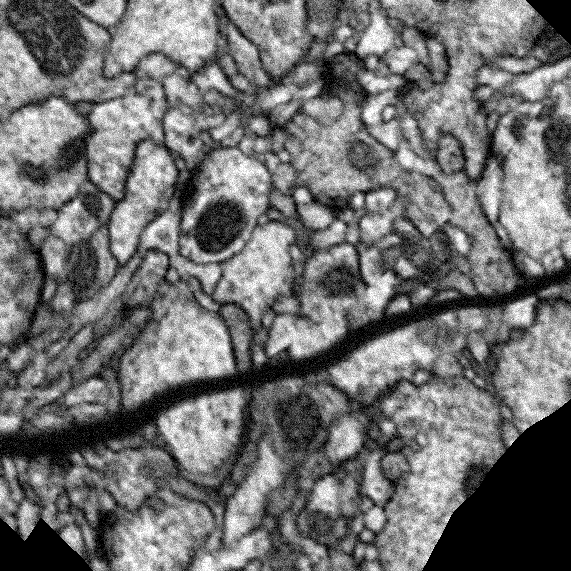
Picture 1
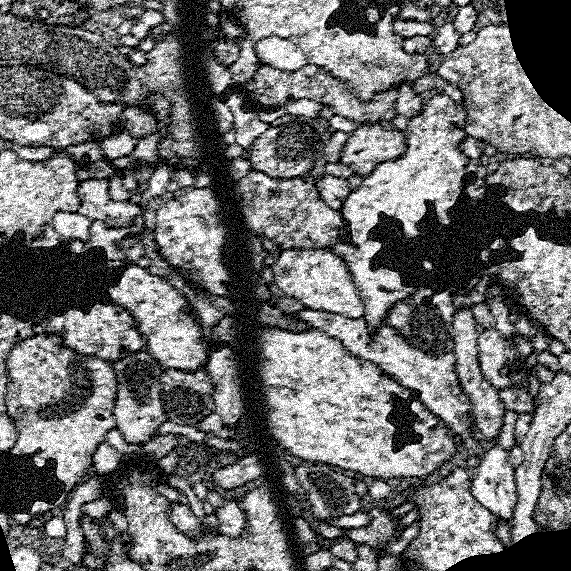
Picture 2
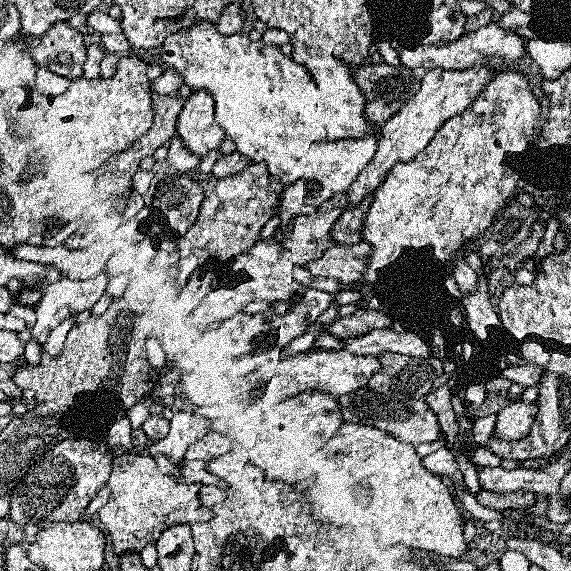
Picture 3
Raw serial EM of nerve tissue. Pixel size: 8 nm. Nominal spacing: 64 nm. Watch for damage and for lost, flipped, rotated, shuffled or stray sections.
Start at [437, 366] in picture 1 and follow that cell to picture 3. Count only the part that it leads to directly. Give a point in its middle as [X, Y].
[274, 37]

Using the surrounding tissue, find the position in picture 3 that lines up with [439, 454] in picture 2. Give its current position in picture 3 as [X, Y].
[512, 100]

